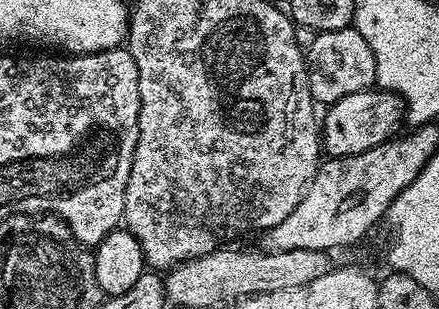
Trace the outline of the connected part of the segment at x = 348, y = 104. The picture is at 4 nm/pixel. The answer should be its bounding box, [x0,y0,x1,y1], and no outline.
[322,88,406,158]

